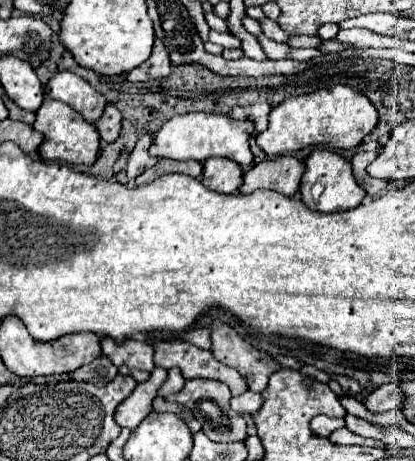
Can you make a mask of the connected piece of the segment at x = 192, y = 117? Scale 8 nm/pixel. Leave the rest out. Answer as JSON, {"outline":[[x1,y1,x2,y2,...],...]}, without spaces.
{"outline":[[186,113,186,115,176,115,168,119,162,129,156,133,150,153,154,157,166,157,166,159,176,159,176,161,188,161,196,159,204,163,208,157,228,157,236,161,238,165,248,165,252,163,254,155,250,151,250,135,254,131,254,123,248,119,232,119,228,115,216,115,216,113]]}

